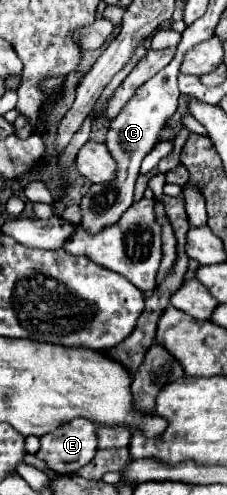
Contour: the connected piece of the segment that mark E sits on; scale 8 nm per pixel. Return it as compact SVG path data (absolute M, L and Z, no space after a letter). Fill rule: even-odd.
M73 418L41 438L37 456L57 474L73 474L89 464L95 452L97 436L93 422L87 418Z

